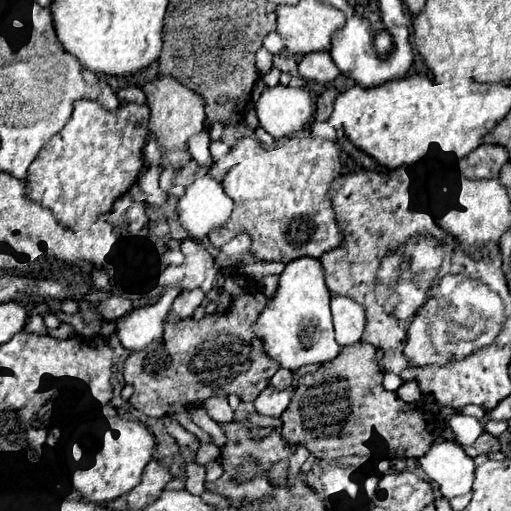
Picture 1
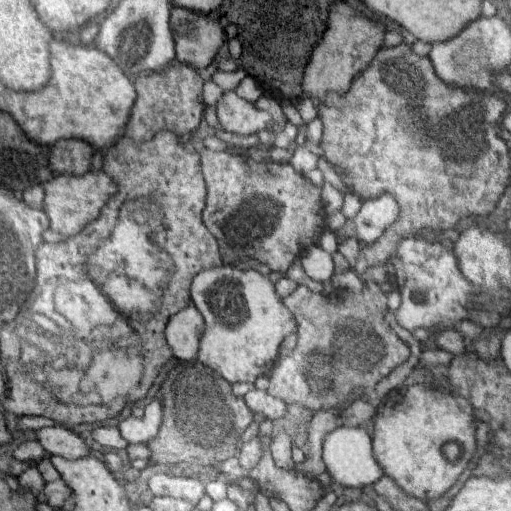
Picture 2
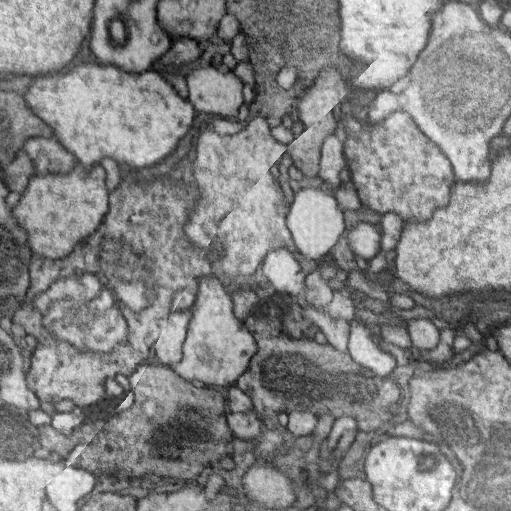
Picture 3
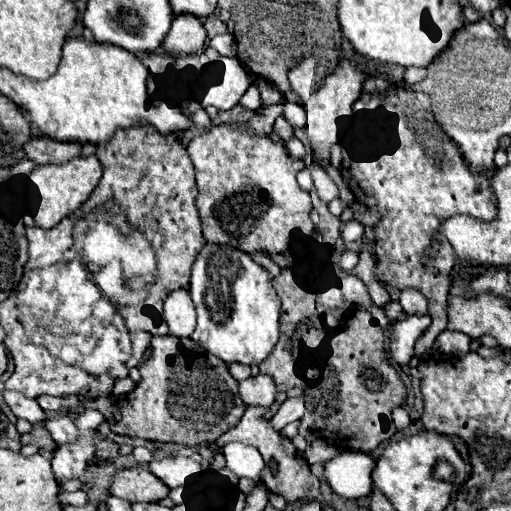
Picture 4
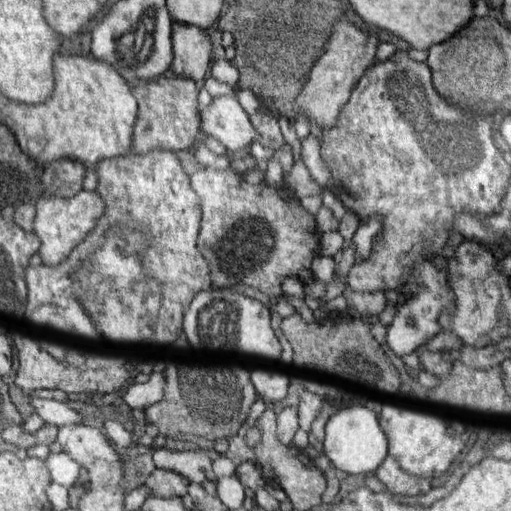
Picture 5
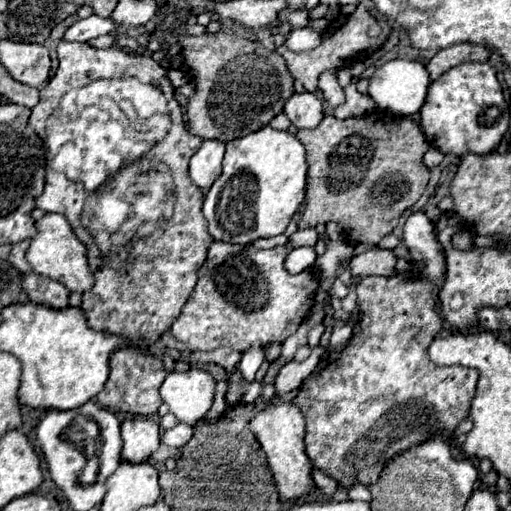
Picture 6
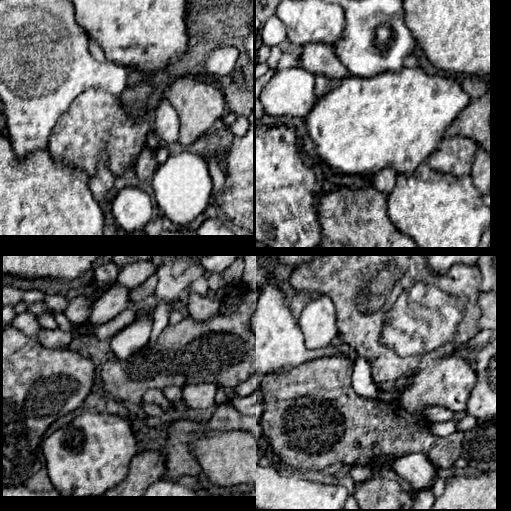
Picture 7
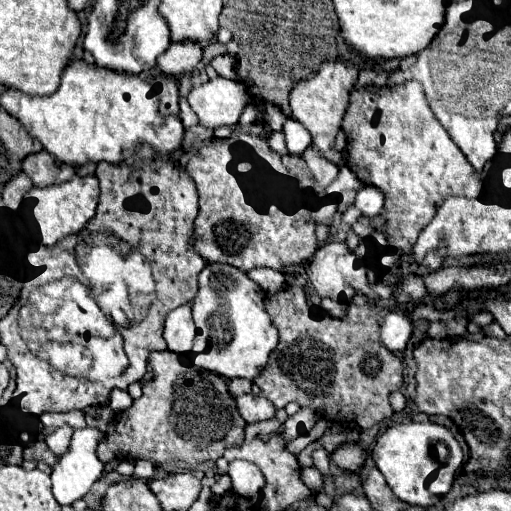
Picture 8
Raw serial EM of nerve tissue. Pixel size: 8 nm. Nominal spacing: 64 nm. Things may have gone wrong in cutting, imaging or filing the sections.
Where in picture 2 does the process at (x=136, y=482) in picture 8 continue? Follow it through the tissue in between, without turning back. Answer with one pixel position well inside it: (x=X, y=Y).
(x=172, y=509)

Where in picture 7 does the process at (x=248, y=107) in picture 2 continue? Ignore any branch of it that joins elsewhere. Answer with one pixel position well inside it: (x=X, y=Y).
(x=291, y=92)

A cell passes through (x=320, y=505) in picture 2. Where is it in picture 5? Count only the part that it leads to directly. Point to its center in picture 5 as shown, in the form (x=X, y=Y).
(x=332, y=489)

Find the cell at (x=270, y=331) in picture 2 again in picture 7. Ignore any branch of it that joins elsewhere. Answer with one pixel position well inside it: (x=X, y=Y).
(x=270, y=339)

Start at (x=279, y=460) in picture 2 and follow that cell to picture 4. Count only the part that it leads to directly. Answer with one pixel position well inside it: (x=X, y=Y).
(x=291, y=410)

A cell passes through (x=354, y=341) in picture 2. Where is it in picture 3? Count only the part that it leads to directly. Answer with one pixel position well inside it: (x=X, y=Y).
(x=285, y=374)

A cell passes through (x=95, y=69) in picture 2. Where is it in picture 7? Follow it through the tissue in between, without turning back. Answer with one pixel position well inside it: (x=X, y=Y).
(x=396, y=121)

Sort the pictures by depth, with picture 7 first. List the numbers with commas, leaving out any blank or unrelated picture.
7, 3, 1, 8, 4, 6, 5, 2

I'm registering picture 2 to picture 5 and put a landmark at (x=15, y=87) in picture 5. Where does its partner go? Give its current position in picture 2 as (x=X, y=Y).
(x=17, y=78)

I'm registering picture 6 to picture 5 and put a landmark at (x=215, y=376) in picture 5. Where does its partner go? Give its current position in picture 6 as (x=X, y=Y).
(x=250, y=98)

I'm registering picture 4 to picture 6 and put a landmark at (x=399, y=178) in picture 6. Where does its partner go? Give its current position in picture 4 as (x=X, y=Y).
(x=375, y=386)

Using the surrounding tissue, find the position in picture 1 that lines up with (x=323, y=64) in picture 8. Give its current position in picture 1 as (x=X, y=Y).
(x=172, y=71)

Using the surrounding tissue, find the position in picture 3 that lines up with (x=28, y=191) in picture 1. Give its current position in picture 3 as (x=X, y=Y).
(x=457, y=195)

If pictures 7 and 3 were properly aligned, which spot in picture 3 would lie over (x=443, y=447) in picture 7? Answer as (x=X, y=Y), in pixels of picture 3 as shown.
(x=62, y=438)

